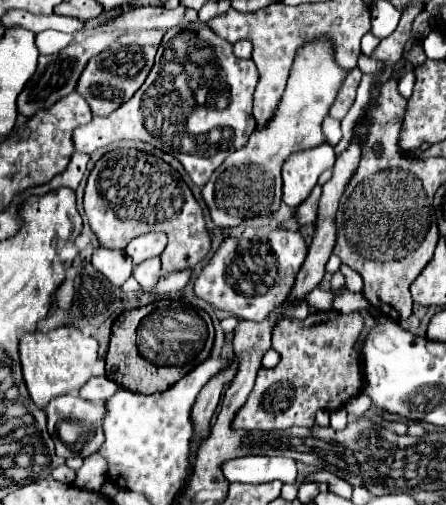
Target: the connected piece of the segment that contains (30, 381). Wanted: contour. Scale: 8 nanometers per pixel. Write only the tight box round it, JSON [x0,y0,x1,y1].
[19,327,97,409]

